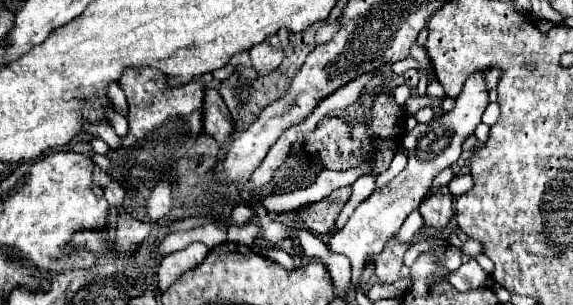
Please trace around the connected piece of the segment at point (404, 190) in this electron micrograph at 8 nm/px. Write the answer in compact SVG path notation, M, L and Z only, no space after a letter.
M481 70L465 80L463 92L457 96L455 108L451 112L435 116L429 124L417 124L413 130L407 132L407 136L403 136L401 144L409 150L407 168L399 176L395 176L381 192L373 192L371 198L361 202L343 230L331 232L329 250L345 252L345 256L351 260L352 284L358 283L361 279L367 258L375 258L379 252L383 252L387 240L395 236L405 218L419 208L435 176L459 160L463 142L481 124L481 116L487 106L489 106L489 92L485 84L485 72Z

